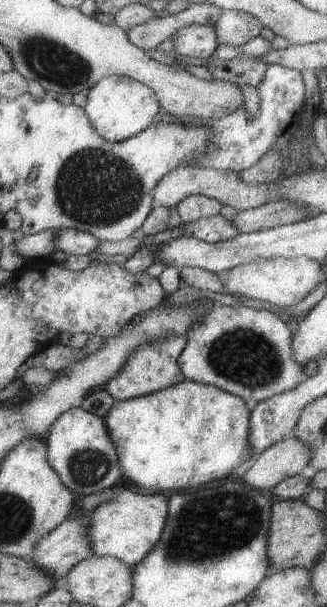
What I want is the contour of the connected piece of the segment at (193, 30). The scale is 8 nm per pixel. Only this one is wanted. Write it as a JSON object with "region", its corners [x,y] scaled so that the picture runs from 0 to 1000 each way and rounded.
{"region":[[[572,41],[535,51],[523,63],[535,89],[602,96],[639,96],[664,81],[670,68],[645,41]]]}

